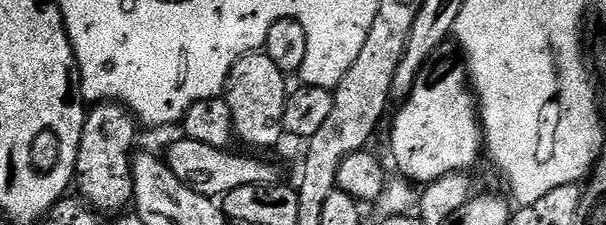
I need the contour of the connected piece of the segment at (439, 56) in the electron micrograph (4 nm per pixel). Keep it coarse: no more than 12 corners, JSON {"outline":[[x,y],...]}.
{"outline":[[452,43],[419,70],[389,144],[424,186],[483,156],[477,102]]}

